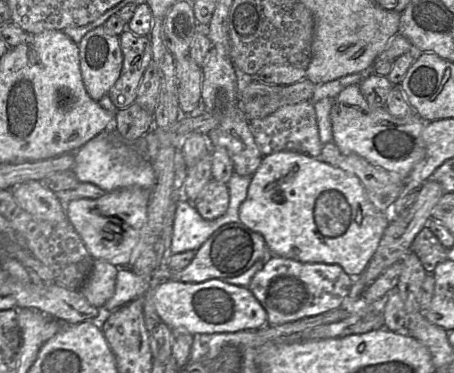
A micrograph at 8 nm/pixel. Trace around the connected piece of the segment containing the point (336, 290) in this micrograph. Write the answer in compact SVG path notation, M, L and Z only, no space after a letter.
M271 256L248 288L267 312L267 323L281 325L339 308L347 300L353 280L337 264L301 263Z

